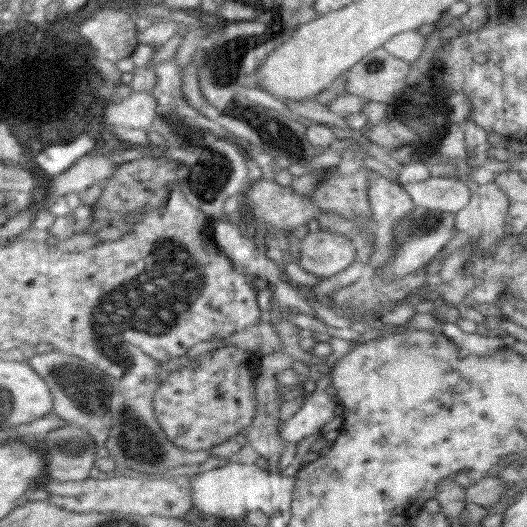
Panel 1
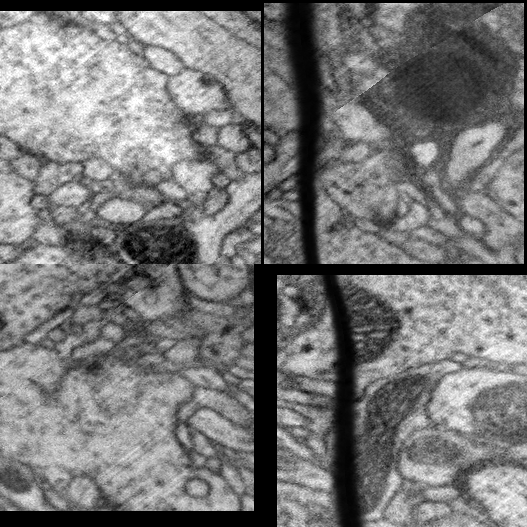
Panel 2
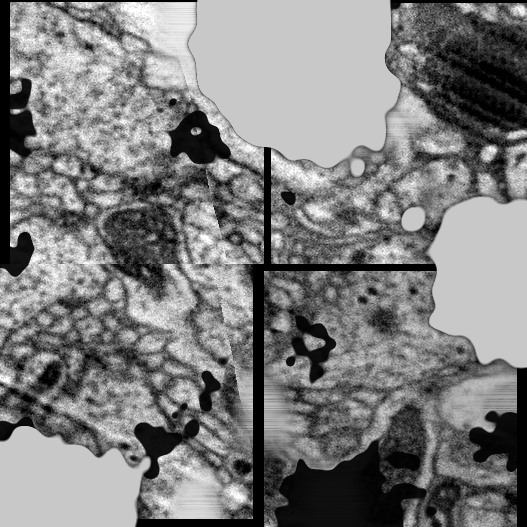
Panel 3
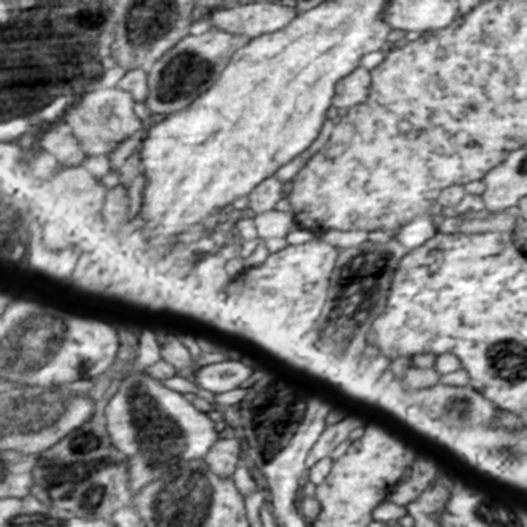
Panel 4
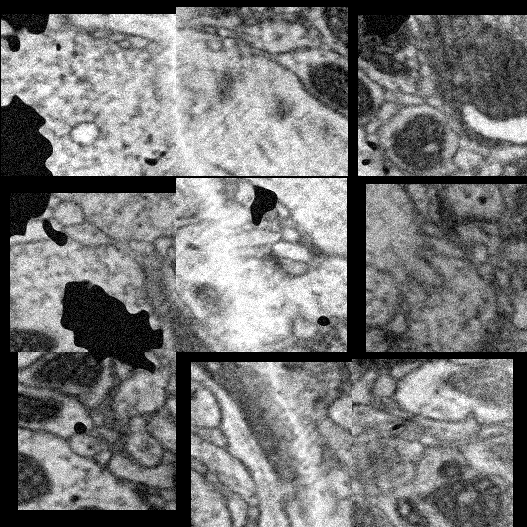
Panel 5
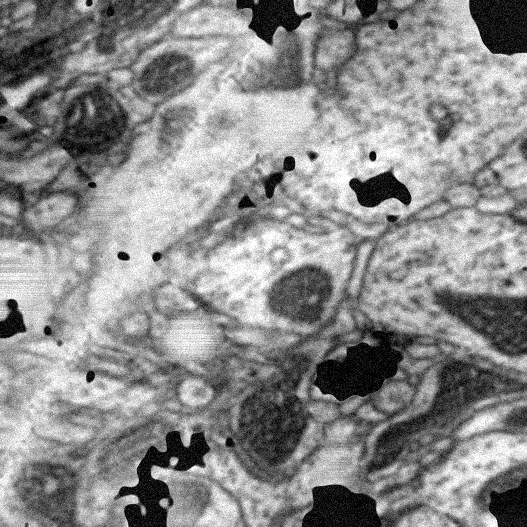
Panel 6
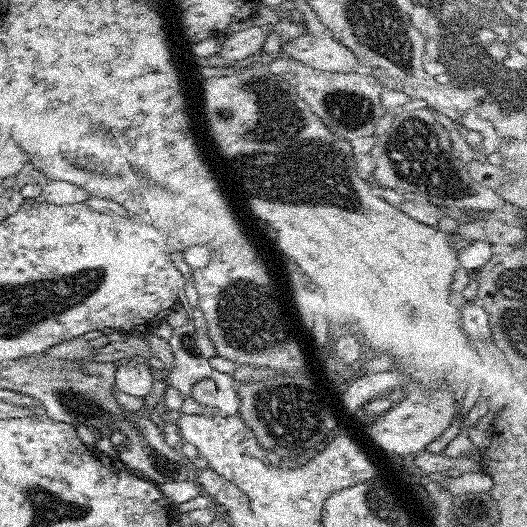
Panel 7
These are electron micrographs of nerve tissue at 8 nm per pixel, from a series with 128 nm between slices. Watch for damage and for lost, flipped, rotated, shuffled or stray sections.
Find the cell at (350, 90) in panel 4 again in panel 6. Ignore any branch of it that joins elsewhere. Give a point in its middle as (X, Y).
(334, 48)

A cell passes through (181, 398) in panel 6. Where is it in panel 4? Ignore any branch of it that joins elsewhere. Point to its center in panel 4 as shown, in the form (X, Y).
(221, 378)

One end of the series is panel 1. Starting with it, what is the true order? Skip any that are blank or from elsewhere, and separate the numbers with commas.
1, 2, 3, 4, 5, 6, 7

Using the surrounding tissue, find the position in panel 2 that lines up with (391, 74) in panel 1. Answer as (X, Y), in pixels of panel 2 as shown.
(179, 91)

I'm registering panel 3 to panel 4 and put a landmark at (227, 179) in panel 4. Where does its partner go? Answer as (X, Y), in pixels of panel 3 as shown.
(294, 182)

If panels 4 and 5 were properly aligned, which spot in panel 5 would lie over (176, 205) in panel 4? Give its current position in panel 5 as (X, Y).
(328, 194)

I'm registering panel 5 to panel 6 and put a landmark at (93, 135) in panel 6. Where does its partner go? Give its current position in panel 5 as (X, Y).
(425, 158)

